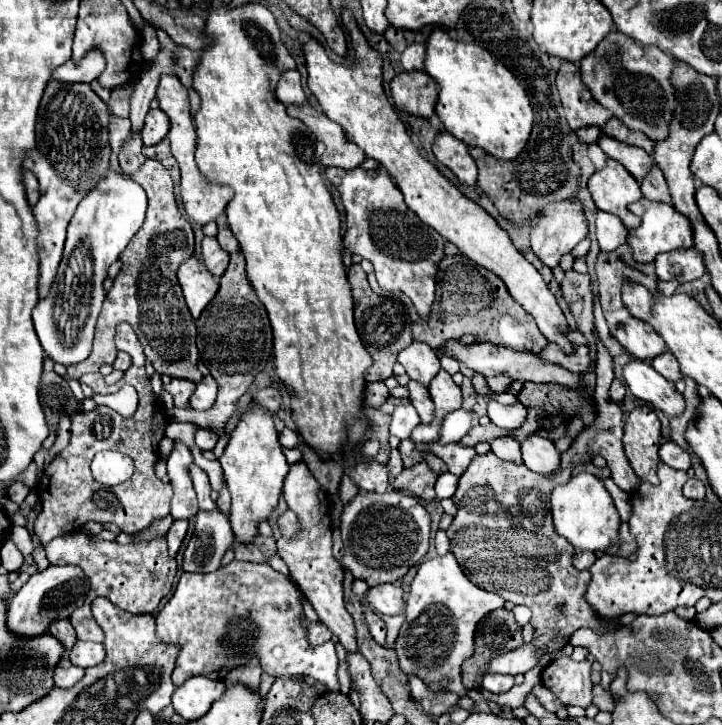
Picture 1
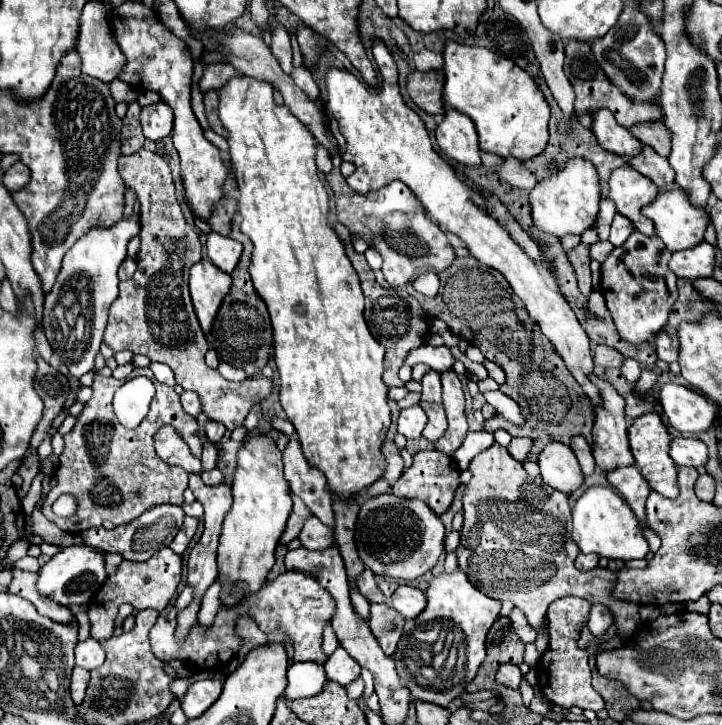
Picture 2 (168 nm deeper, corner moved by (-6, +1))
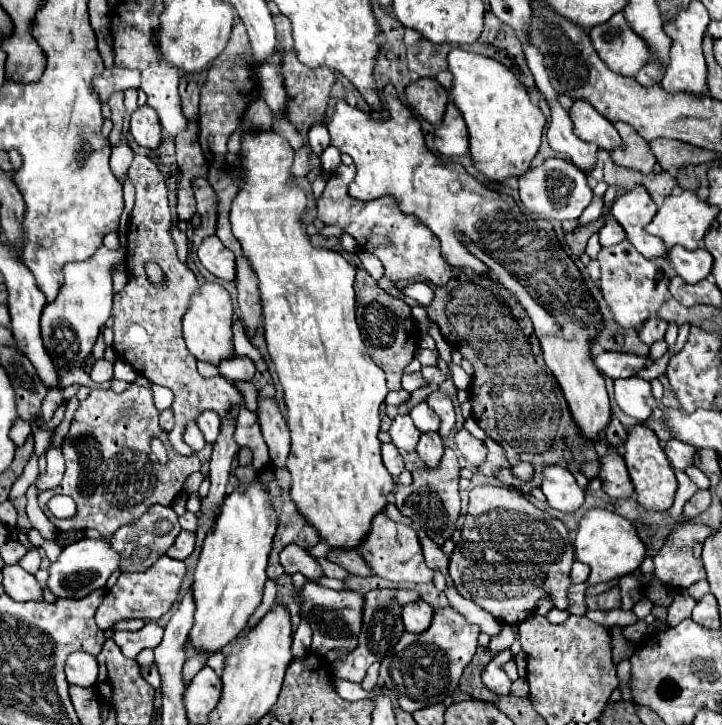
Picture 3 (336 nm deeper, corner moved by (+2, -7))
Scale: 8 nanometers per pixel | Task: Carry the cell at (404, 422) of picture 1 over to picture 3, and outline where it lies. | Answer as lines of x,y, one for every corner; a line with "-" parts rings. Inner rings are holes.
405,414
405,416
397,416
393,420
389,434
393,438
393,444
399,450
415,450
421,432
417,432
417,426
413,424
413,420
409,420
409,414

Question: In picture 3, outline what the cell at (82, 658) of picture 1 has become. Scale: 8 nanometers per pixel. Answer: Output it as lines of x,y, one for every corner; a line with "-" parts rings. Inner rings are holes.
73,652
65,664
65,676
67,676
69,684
91,688
97,680
95,656
91,656
87,652

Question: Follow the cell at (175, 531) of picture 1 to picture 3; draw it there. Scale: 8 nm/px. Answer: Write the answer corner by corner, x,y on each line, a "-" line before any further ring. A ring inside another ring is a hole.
181,530
179,536
175,538
173,546
167,550
167,556
175,558
175,560
185,560
193,552
193,546
195,546
195,532

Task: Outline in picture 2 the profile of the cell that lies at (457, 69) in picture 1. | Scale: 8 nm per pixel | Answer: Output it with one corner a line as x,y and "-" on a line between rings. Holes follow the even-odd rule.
455,40
445,42
443,56
445,56
445,68
443,68
443,72
445,72
445,90
443,90
445,104
449,108
455,108
455,110
467,114
475,122
475,128
477,128
477,134
481,140
481,146
479,146
481,150
497,154
501,158
513,156
523,162
529,158
535,158
537,154
541,154
545,150
547,140
549,140
547,124
549,124
551,112
549,112
549,104
543,98
543,92
537,88
537,84
525,70
521,70
511,60
497,56
495,52
491,52
487,48
467,46
467,44
459,44

